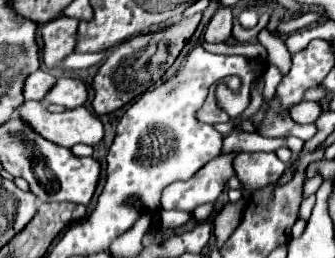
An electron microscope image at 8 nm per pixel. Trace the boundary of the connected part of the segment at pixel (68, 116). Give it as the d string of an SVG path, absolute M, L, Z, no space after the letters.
M27 101L17 115L45 135L45 139L63 147L73 147L77 143L97 145L103 139L103 123L87 107L49 113L39 101Z

